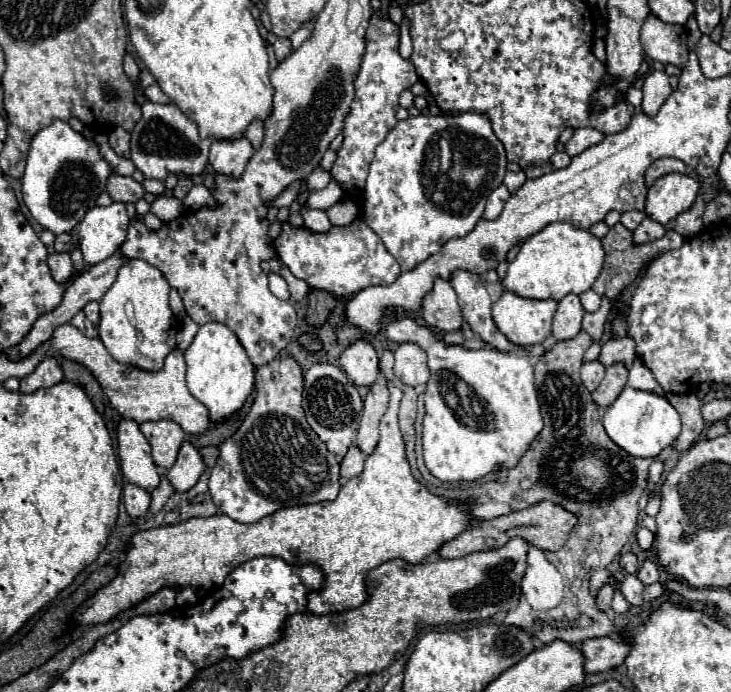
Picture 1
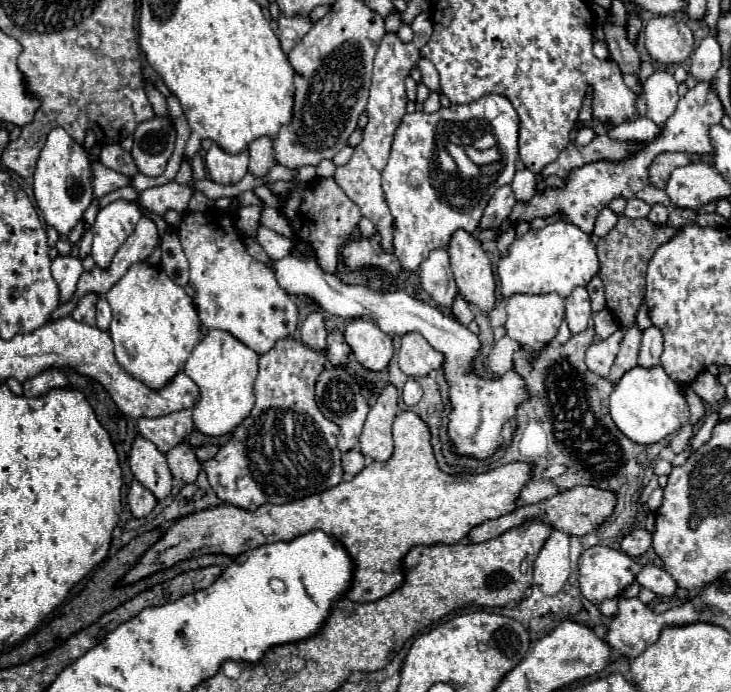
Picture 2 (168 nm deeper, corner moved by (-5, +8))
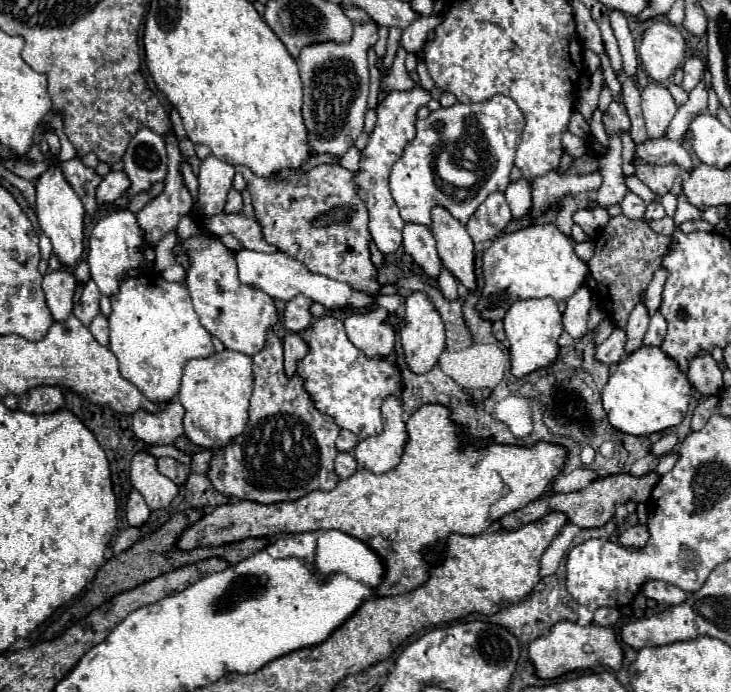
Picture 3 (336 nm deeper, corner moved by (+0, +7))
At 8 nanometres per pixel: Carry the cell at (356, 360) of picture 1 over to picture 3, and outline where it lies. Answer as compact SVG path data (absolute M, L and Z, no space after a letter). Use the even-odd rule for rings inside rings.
M382 306L348 314L344 318L344 326L350 342L364 350L368 358L388 356L394 348L396 330L388 324L388 310Z

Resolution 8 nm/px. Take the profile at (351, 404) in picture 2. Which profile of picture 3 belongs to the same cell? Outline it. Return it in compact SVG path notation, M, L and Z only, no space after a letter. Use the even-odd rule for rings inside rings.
M340 430L340 436L338 436L338 440L336 440L336 448L338 448L340 452L350 452L350 448L354 448L356 444L358 444L356 434L352 434L352 432L348 432L348 430Z

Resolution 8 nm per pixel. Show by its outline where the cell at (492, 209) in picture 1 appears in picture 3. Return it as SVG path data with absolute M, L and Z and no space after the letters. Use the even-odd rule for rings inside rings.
M494 192L470 216L466 230L474 242L486 242L486 240L494 240L510 220L512 214L504 194Z

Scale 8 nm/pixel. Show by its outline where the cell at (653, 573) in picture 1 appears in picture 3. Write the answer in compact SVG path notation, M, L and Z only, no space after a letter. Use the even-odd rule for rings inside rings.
M650 580L644 584L642 588L642 594L646 598L652 598L652 600L658 600L658 602L664 602L668 606L676 606L676 604L682 604L688 594L672 584L666 584L666 582L658 582L658 580Z

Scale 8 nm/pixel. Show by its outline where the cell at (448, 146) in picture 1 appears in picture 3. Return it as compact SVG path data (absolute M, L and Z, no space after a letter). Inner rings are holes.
M494 96L478 104L454 104L450 108L430 112L426 120L418 120L416 138L404 148L404 156L392 166L390 174L390 192L398 202L400 216L406 222L424 222L424 226L430 226L432 206L442 204L452 216L466 224L490 194L508 188L508 176L512 166L516 166L516 148L520 144L524 124L526 120L522 110L508 96ZM442 138L454 138L454 158L460 162L460 168L468 168L476 174L476 182L472 186L458 188L436 174L434 150Z

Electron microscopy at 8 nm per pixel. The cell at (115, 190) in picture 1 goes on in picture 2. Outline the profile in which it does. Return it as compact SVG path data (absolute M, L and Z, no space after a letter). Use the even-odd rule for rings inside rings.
M101 161L93 163L93 191L97 197L103 197L115 189L131 185L131 177L117 173L113 169L107 169Z

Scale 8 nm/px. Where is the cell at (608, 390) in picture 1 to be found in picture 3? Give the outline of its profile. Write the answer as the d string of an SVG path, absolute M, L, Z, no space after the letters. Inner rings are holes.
M642 292L640 302L634 306L634 310L632 310L630 318L628 318L626 352L634 352L634 350L638 350L642 346L644 334L648 330L648 322L650 322L650 314L648 314L648 308L644 306L644 292Z

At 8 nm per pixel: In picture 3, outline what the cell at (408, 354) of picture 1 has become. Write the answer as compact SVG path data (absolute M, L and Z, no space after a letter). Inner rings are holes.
M412 292L406 298L406 314L404 314L404 324L400 328L400 338L402 338L402 348L406 354L406 362L414 374L424 374L432 370L444 350L444 322L440 318L440 312L436 310L434 302L428 298L424 292Z

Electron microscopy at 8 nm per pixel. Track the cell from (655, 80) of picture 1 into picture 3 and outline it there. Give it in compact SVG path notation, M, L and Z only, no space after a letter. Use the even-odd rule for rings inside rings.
M652 82L642 90L642 110L644 110L648 138L658 140L664 138L666 128L672 122L678 108L668 88Z

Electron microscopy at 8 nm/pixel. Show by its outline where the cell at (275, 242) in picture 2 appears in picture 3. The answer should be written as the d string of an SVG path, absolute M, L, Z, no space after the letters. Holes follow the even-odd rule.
M222 212L216 218L210 218L204 226L216 236L224 236L224 234L236 236L244 248L250 248L256 252L276 252L276 246L270 246L268 242L264 242L260 224L256 220L248 220L244 214Z

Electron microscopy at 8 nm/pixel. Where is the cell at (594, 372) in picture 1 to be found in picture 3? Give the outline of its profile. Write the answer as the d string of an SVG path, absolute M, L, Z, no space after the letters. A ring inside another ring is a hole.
M616 328L610 338L596 348L596 360L612 366L624 356L624 344L626 344L626 332L622 328Z

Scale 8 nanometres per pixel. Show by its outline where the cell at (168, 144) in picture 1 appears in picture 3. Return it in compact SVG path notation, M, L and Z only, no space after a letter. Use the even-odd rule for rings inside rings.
M148 128L136 132L130 140L126 154L122 158L124 174L130 178L130 188L126 194L134 196L150 190L152 184L166 178L166 144L164 138Z

